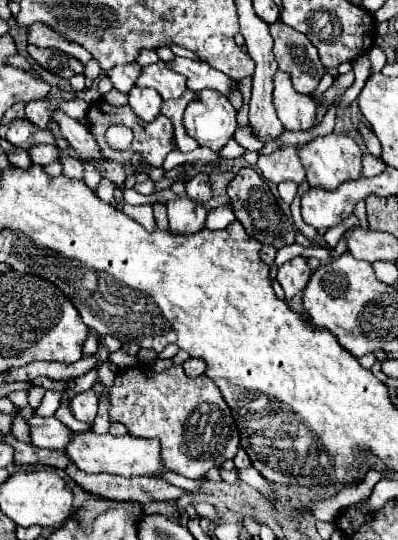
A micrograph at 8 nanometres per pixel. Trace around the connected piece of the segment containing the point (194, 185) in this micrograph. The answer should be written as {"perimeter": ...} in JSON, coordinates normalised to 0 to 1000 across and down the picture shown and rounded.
{"perimeter":[[[518,319],[492,322],[472,341],[467,341],[467,359],[487,370],[487,374],[523,374],[533,367],[533,348],[528,348],[528,333]]]}

